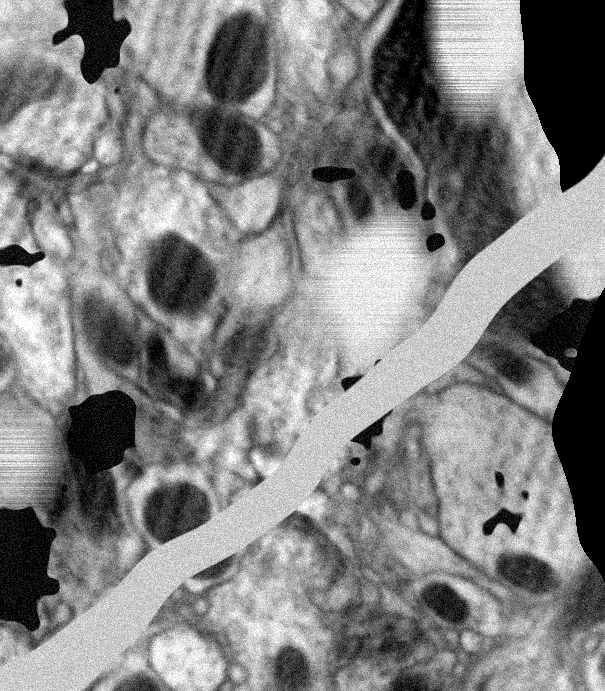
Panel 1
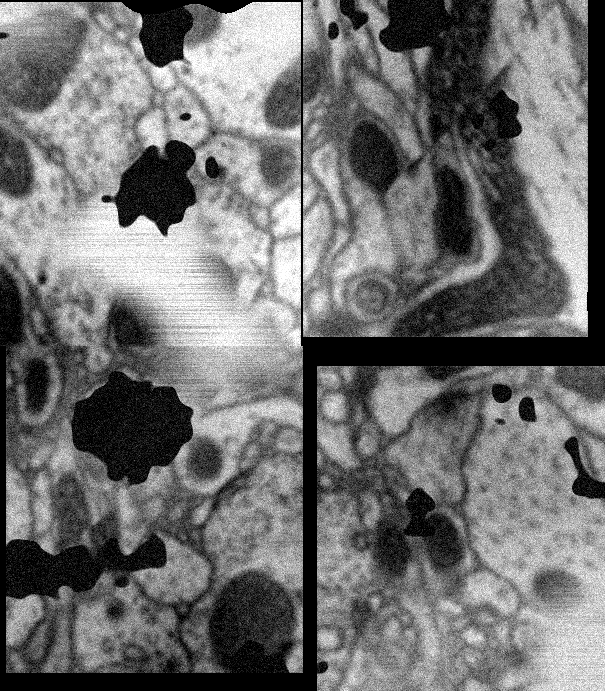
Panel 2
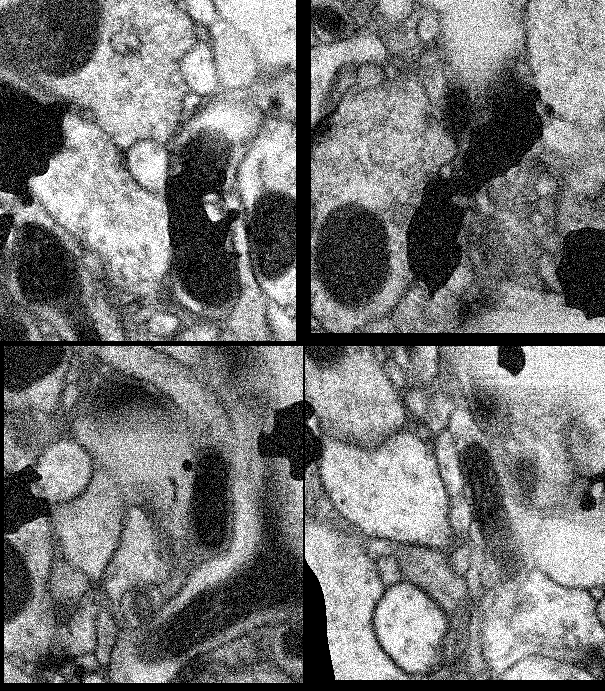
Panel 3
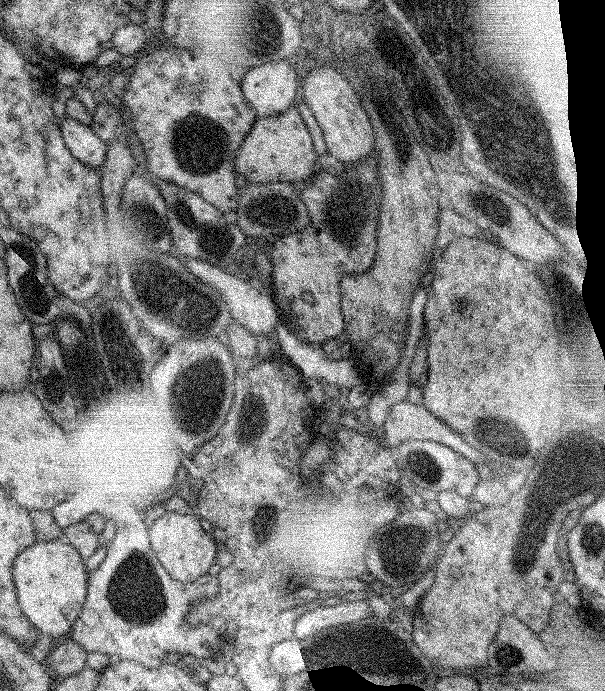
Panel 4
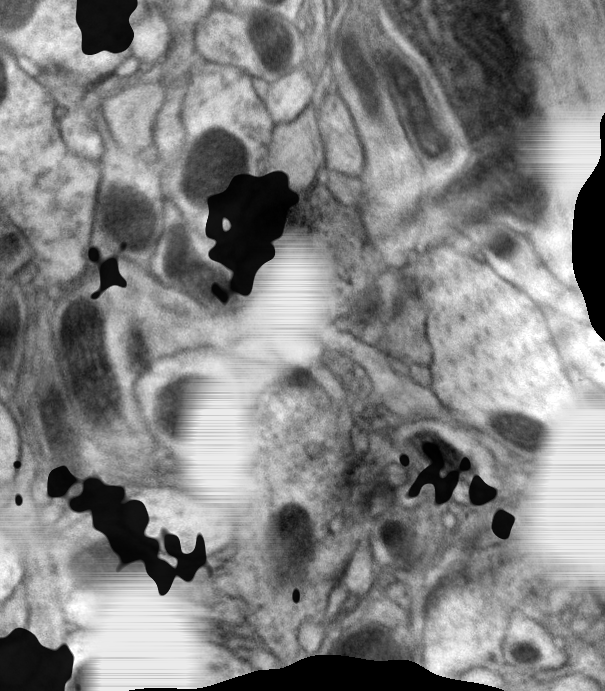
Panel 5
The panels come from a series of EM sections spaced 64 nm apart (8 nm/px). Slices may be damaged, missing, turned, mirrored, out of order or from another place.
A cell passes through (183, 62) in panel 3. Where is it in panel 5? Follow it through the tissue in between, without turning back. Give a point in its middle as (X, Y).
(152, 36)

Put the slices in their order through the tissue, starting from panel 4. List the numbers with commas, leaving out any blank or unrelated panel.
4, 1, 5, 2, 3

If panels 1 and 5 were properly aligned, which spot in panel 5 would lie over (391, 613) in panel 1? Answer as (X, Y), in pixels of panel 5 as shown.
(379, 459)

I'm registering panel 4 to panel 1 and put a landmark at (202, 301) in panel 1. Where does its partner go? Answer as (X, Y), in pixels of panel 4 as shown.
(227, 166)

